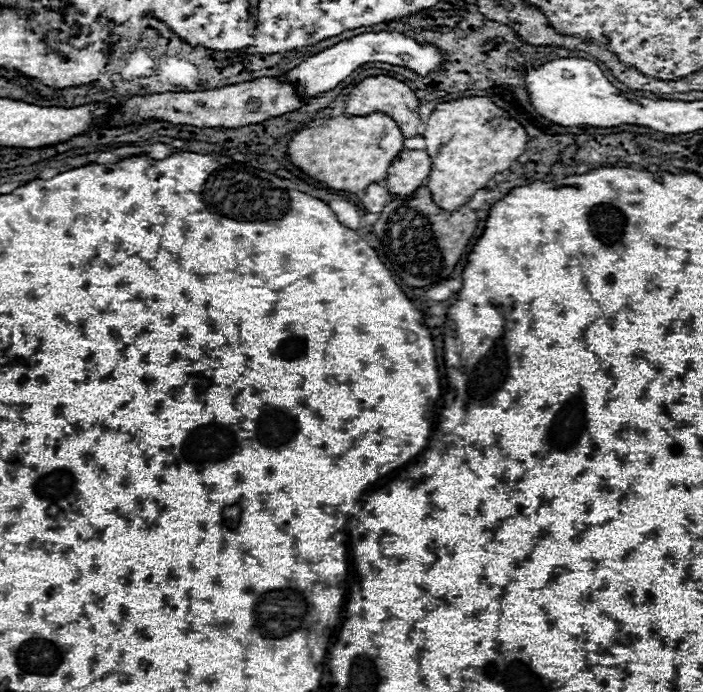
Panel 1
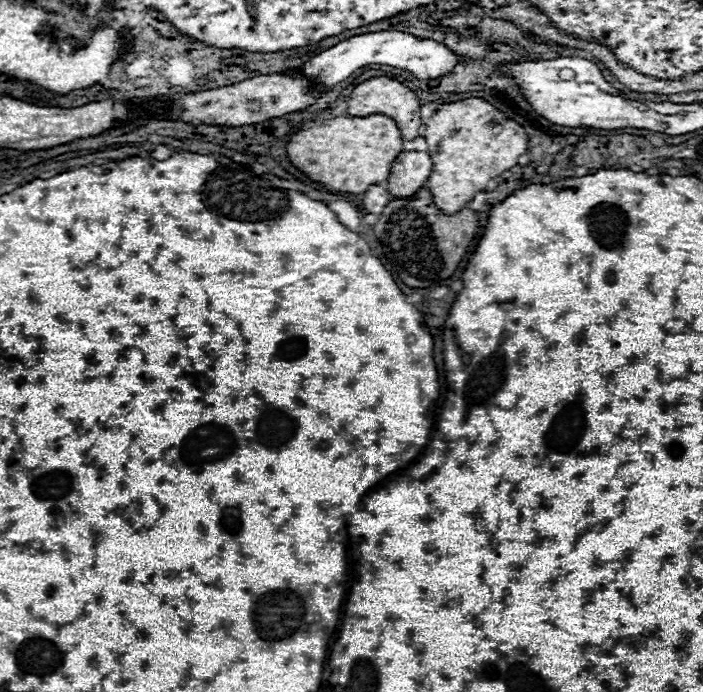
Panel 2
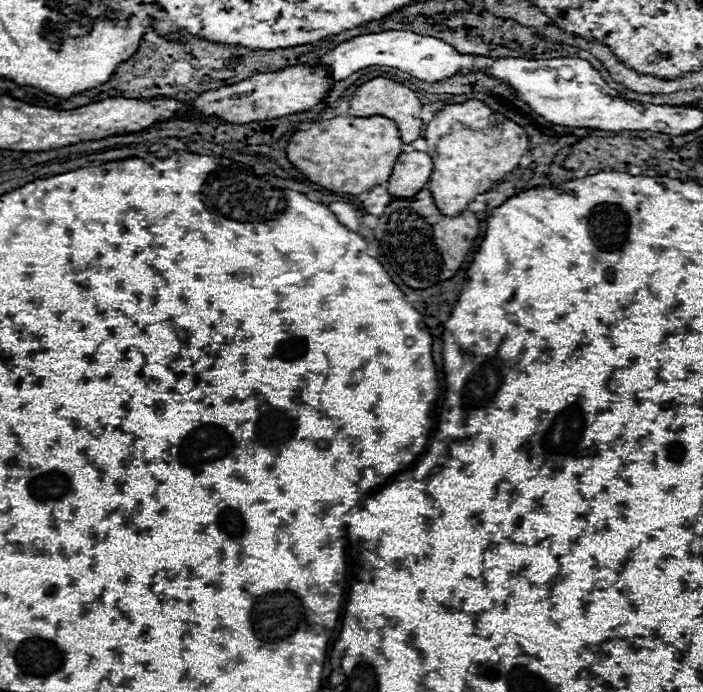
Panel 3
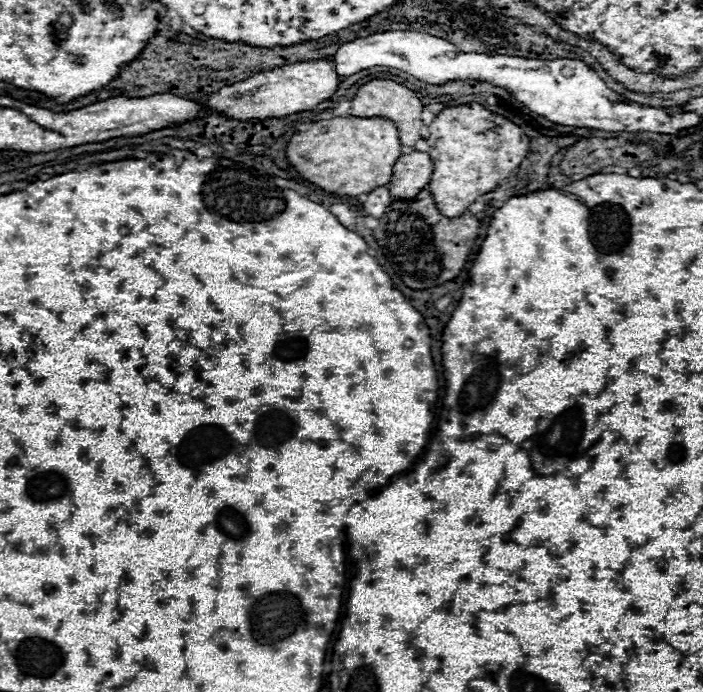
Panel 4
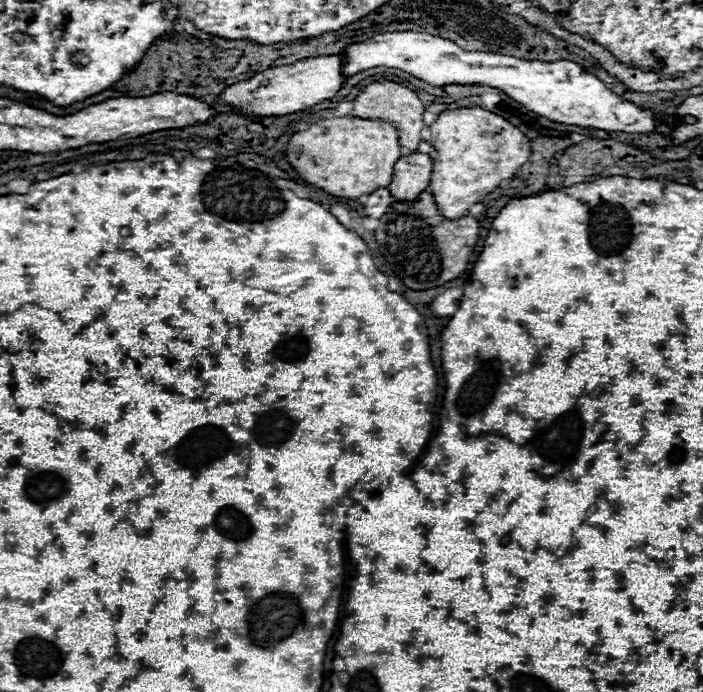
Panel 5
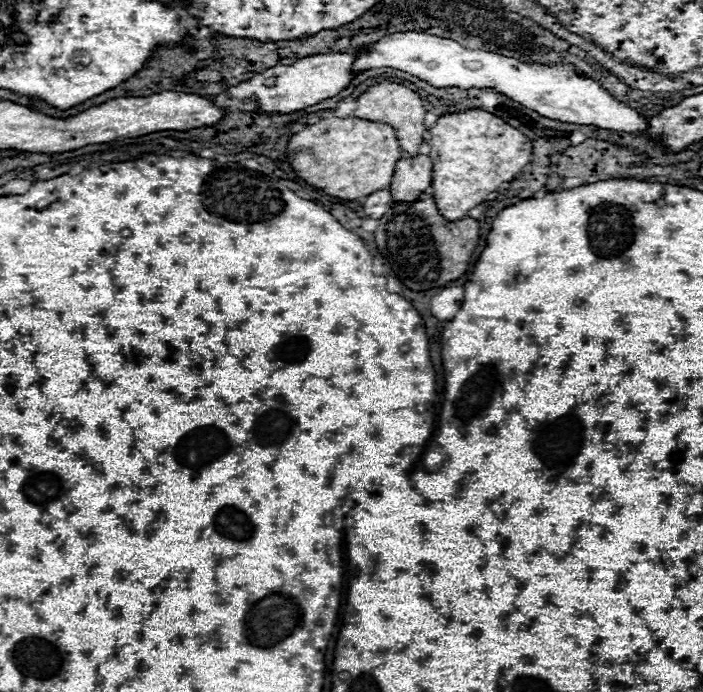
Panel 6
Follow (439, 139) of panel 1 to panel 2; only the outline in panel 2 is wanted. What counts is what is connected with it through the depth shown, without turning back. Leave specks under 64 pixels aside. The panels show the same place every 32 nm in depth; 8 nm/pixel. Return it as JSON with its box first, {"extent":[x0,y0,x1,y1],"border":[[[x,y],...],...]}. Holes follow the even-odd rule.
{"extent":[424,98,528,214],"border":[[[484,98],[440,104],[426,124],[424,138],[434,164],[426,188],[430,190],[436,206],[446,214],[462,210],[474,198],[472,192],[486,190],[488,182],[518,164],[518,158],[528,148],[524,128]]]}

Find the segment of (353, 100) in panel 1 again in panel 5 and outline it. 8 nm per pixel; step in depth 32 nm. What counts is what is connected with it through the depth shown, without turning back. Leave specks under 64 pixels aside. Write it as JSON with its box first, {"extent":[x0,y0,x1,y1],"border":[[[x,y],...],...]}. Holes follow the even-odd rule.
{"extent":[350,82,424,152],"border":[[[372,82],[368,84],[364,90],[360,90],[360,94],[354,98],[354,108],[350,112],[352,116],[358,116],[358,118],[374,118],[374,120],[384,120],[384,122],[390,122],[396,126],[398,130],[398,138],[400,138],[400,144],[410,148],[412,152],[416,152],[416,146],[418,142],[422,140],[420,132],[424,128],[422,124],[422,114],[424,114],[424,104],[422,100],[416,96],[416,92],[408,90],[406,86],[402,84],[396,84],[396,82]]]}

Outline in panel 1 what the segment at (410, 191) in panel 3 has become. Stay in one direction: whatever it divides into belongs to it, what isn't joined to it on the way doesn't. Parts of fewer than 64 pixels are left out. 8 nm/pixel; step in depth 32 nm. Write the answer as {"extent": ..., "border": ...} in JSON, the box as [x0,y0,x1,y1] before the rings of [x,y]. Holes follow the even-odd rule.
{"extent":[384,150,430,196],"border":[[[402,150],[390,164],[384,186],[394,196],[408,196],[422,186],[430,168],[430,156],[424,150]]]}

